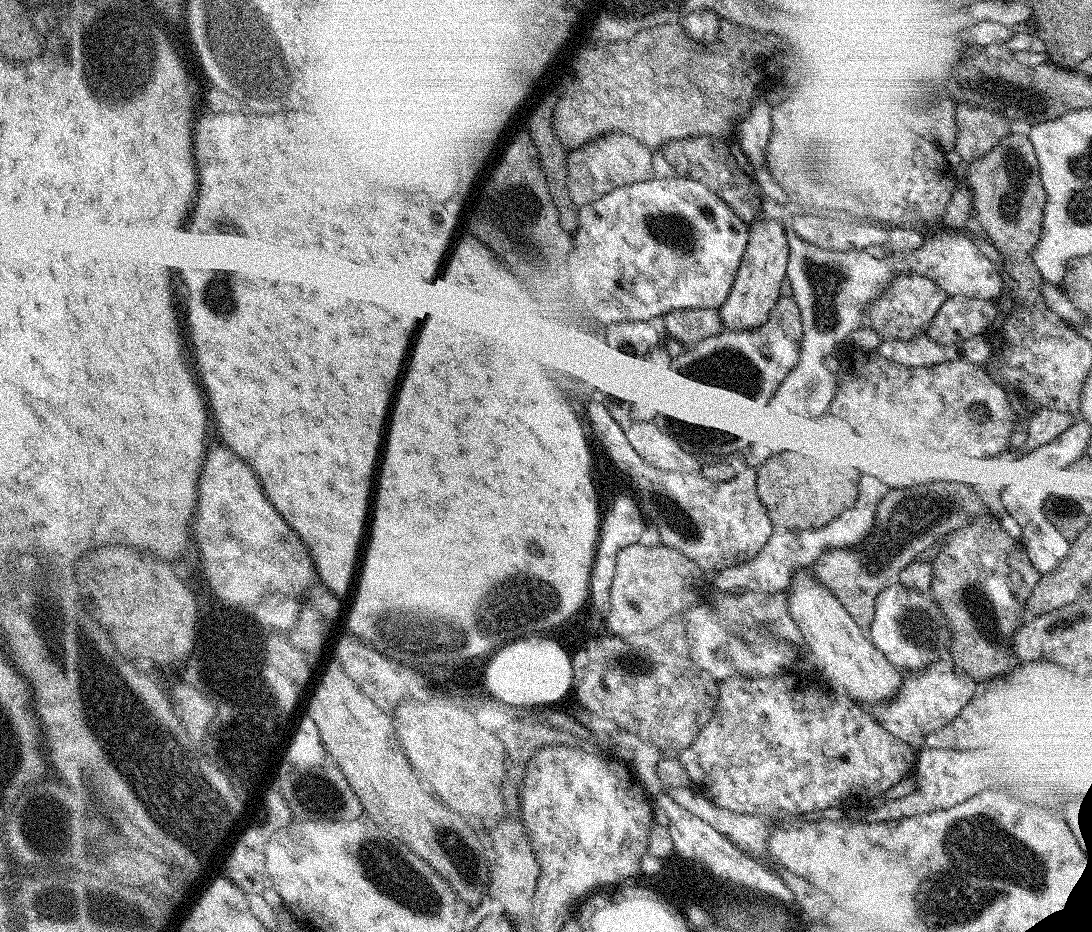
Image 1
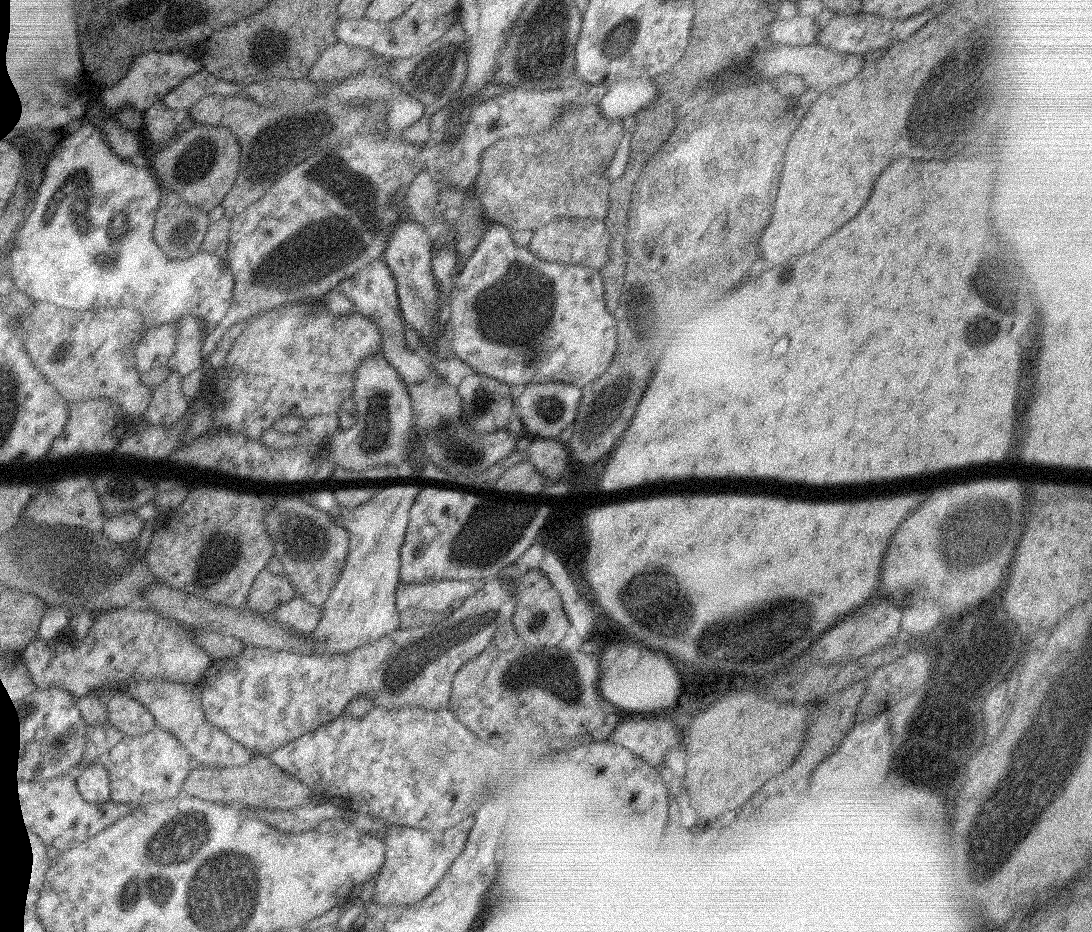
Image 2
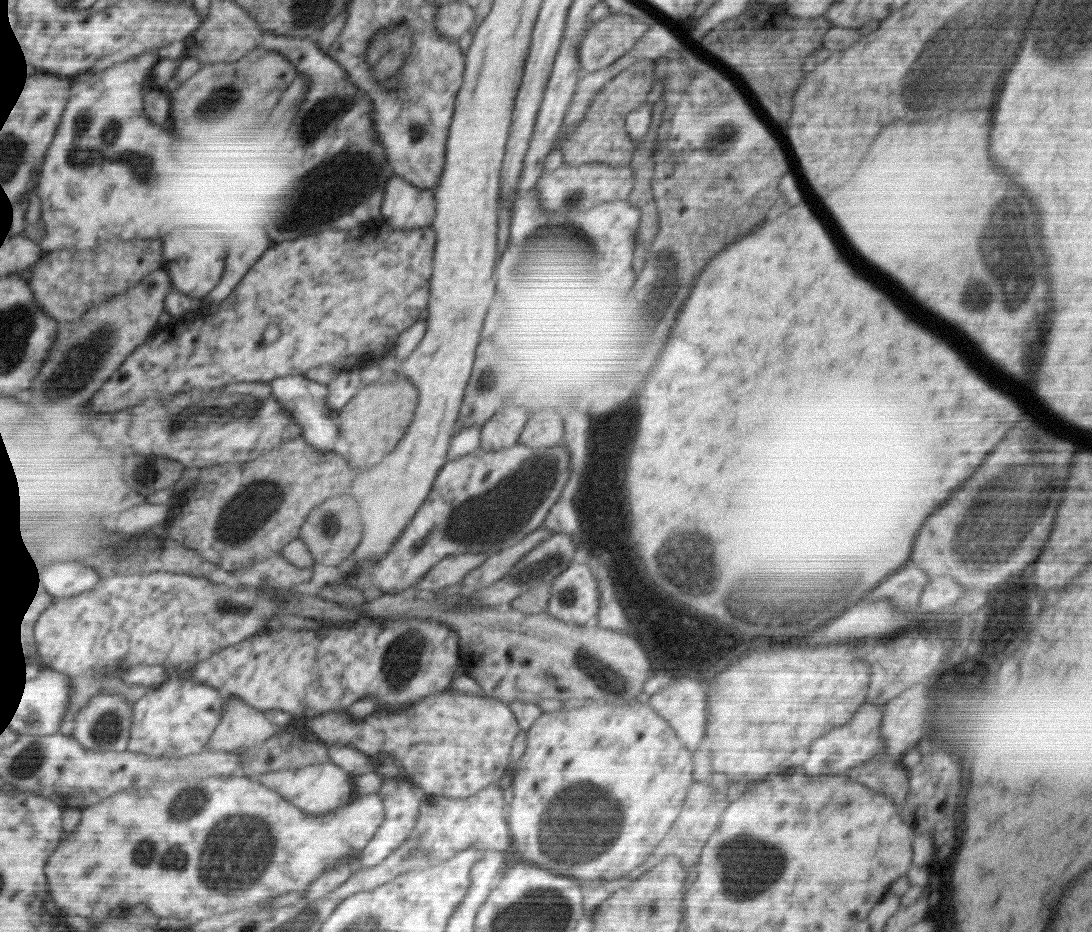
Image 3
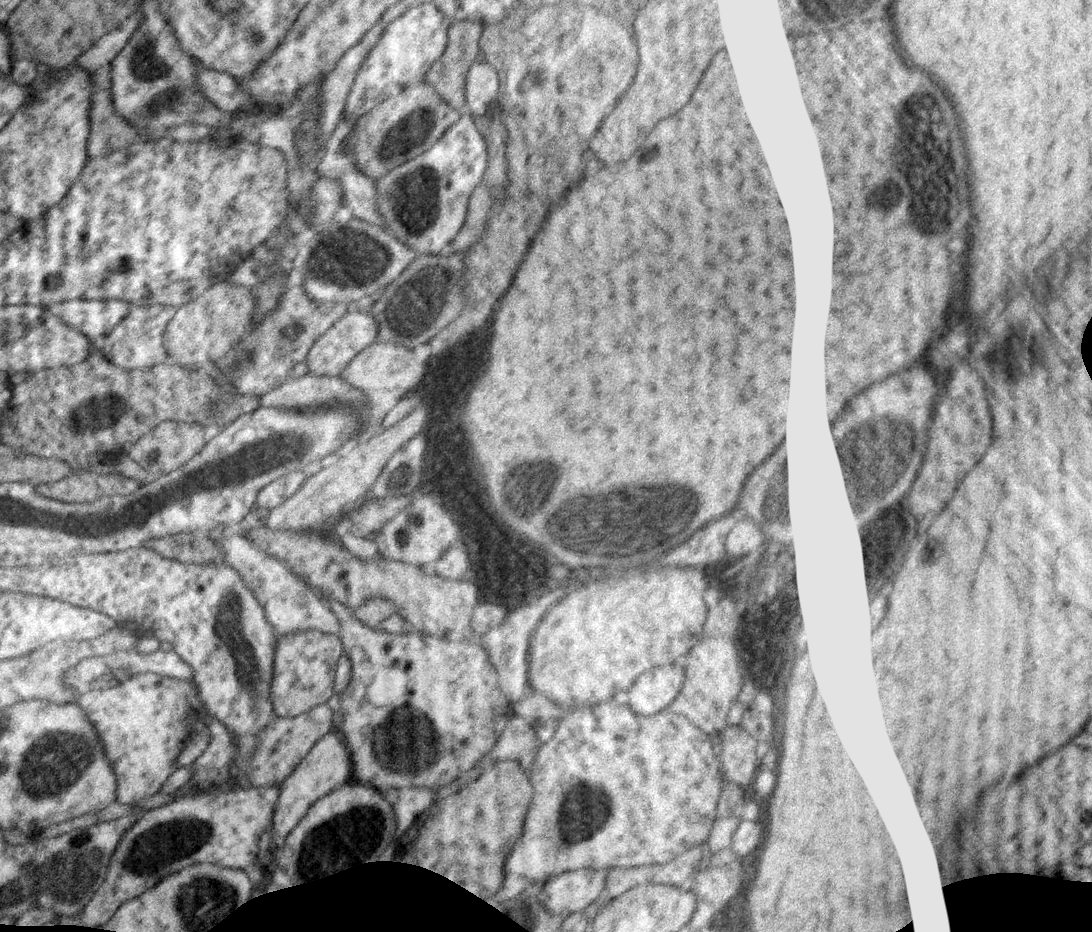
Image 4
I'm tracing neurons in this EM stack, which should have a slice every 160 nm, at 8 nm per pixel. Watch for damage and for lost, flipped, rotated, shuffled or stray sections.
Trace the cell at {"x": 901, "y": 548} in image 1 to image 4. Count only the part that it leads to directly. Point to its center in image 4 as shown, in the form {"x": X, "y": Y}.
{"x": 166, "y": 448}

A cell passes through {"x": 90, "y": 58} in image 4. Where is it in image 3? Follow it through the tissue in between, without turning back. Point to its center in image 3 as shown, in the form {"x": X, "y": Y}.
{"x": 109, "y": 175}

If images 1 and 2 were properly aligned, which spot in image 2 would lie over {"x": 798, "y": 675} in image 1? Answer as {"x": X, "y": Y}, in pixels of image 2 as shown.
{"x": 381, "y": 680}

